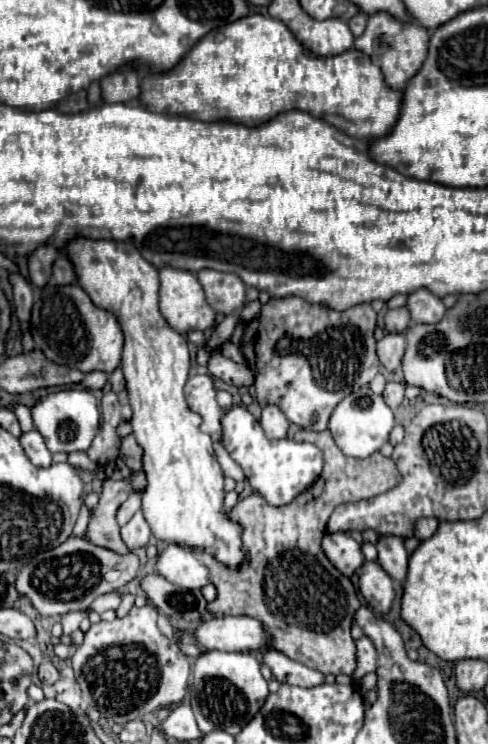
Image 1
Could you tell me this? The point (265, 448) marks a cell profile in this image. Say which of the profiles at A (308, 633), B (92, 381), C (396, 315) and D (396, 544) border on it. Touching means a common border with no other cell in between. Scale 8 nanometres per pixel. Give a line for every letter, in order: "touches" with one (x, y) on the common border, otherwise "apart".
A: touches (307, 488)
B: apart
C: apart
D: apart

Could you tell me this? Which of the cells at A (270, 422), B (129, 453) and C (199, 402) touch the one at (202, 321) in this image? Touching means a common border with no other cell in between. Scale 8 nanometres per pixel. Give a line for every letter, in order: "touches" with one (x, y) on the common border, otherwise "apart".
A: apart
B: apart
C: apart

